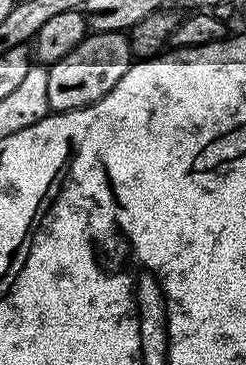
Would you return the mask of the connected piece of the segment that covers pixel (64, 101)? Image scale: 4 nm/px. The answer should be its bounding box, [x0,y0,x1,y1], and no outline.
[48,30,132,111]

